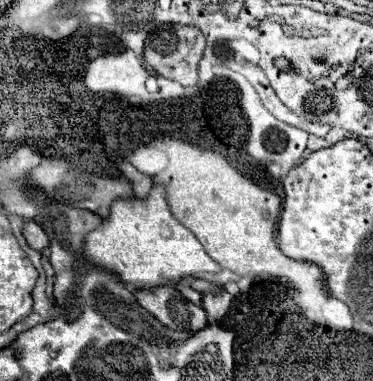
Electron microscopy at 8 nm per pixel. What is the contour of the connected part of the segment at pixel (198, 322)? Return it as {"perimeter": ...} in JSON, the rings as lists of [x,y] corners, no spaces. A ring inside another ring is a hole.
{"perimeter":[[[164,284],[164,288],[134,290],[134,296],[142,308],[172,330],[196,332],[208,324],[204,308],[186,300],[172,284]]]}

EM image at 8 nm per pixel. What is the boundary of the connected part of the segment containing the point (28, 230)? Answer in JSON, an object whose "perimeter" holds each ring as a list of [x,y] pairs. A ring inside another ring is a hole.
{"perimeter":[[[32,220],[26,222],[26,226],[24,226],[24,238],[26,238],[28,246],[30,246],[32,250],[38,250],[38,252],[50,246],[48,234],[46,234],[36,222],[32,222]]]}

